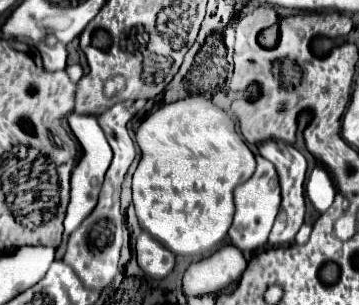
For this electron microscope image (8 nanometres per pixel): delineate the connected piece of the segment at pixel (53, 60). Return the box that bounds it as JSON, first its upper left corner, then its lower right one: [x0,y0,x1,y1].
[37,43,67,71]

